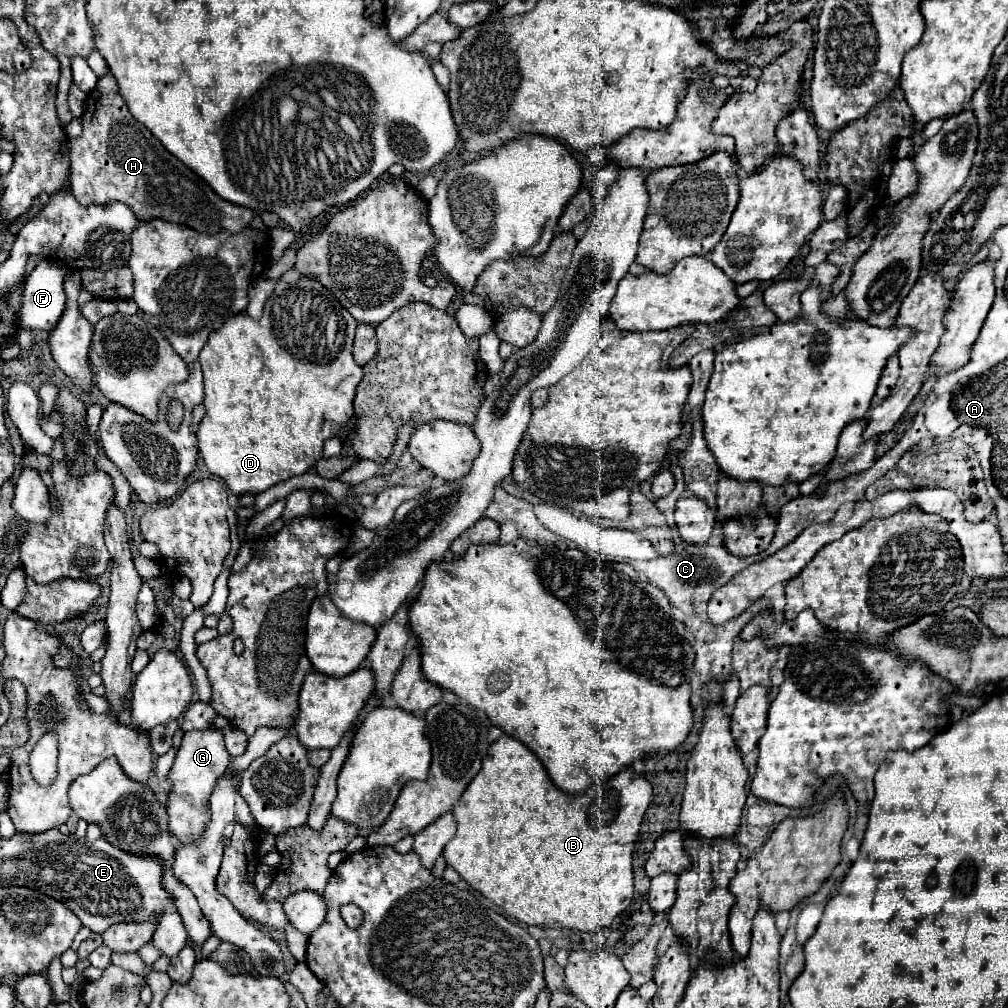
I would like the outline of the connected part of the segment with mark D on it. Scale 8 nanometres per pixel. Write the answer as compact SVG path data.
M300 278L294 284L284 284L284 282L276 284L272 296L264 304L262 318L254 320L246 312L240 312L240 314L230 316L220 330L210 334L206 348L202 348L202 352L198 356L198 362L200 362L202 372L204 372L204 402L202 402L202 406L206 410L204 418L198 424L198 432L196 432L198 450L200 450L200 456L206 462L206 468L214 476L220 476L234 494L246 494L246 492L260 494L260 492L268 490L270 486L274 486L274 484L278 484L278 482L282 482L290 476L308 472L314 466L314 462L322 456L324 440L336 436L340 432L340 428L344 428L350 422L350 418L354 416L352 402L354 402L356 386L362 380L362 368L352 358L352 340L354 340L356 326L358 326L358 322L350 316L350 312L318 280Z

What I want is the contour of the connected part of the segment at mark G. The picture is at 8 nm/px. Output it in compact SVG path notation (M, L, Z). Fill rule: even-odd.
M192 730L186 732L182 744L176 752L176 760L168 772L168 782L172 790L168 794L166 810L168 810L168 830L178 840L196 840L210 820L210 794L216 788L216 782L226 774L230 764L230 754L224 746L224 734L220 730Z

